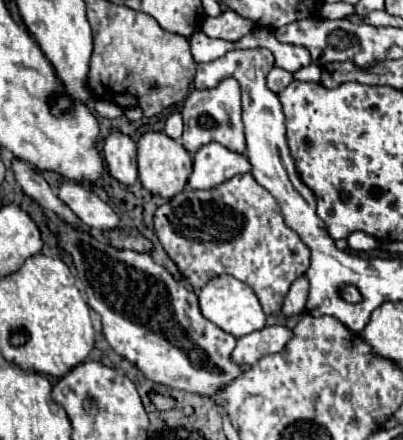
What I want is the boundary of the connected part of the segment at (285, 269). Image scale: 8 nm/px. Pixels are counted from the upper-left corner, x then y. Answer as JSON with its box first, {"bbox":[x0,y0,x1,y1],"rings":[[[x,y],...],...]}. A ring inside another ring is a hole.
{"bbox":[153,172,309,314],"rings":[[[249,172],[209,190],[185,188],[155,210],[153,226],[187,286],[199,290],[211,278],[231,274],[253,288],[265,314],[281,310],[289,286],[309,268],[309,248],[287,228],[277,200]]]}

